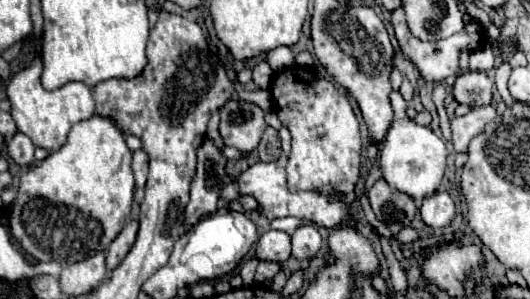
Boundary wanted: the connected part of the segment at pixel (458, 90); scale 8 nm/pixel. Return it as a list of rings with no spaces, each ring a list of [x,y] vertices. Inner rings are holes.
[[[464,71],[452,85],[452,95],[460,105],[486,105],[492,101],[492,79],[484,71]]]

